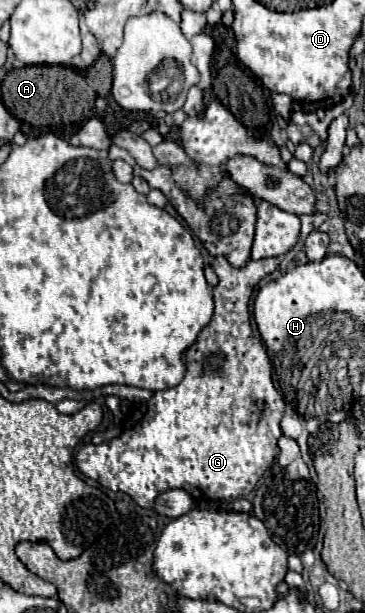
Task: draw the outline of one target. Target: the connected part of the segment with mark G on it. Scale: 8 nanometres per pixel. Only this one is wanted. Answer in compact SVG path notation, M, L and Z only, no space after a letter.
M217 256L211 264L211 268L215 270L217 278L219 278L219 284L213 288L213 298L215 298L215 312L213 312L213 318L211 322L199 332L197 340L185 350L183 358L185 358L185 378L181 380L179 386L173 386L173 388L167 388L167 390L159 390L159 392L153 392L153 396L145 402L145 410L143 410L143 416L141 420L125 430L121 436L109 440L109 442L103 442L103 444L87 444L83 446L77 454L75 454L75 466L87 476L87 478L93 478L97 480L101 486L105 488L111 488L113 492L125 492L129 494L141 508L153 508L155 504L155 498L167 490L175 490L175 488L181 488L185 492L191 494L191 498L195 502L209 502L209 500L235 500L235 498L241 498L245 494L249 494L257 480L263 476L263 472L271 466L271 462L275 460L279 448L277 448L277 440L281 436L281 428L279 428L279 422L285 414L285 402L283 402L283 396L275 390L273 382L271 382L271 362L269 362L269 356L265 352L265 346L261 344L259 338L253 336L253 330L251 330L251 322L249 322L249 300L251 300L251 294L253 294L253 288L259 284L259 280L263 276L267 276L269 272L273 272L277 266L279 266L279 258L267 258L267 260L259 260L259 262L253 262L249 260L245 266L241 268L233 268L223 256Z

